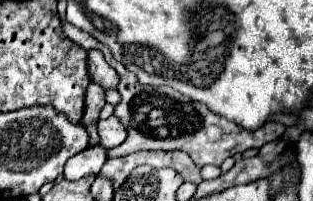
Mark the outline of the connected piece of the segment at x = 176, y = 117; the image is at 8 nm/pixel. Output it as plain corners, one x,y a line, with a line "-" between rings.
62,23
64,33
68,39
72,39
76,45
88,49
98,49
104,53
104,59
116,69
120,83
118,83
118,91
122,95
122,101
116,105
114,115
118,115
118,119
122,121
122,125
128,131
128,137
122,145
114,147
108,151
108,159
114,157
122,157
122,155
130,155
142,149
162,149
162,151
184,151
192,157
192,161
198,167
204,165
222,165
228,157
234,157
236,153
244,153
250,147
260,149
262,145
270,143
270,141
278,141
282,139
286,125
282,123
264,123
262,127
258,127
256,131
246,131
242,127
238,127
236,123
224,119
222,115
212,113
204,103
196,103
190,97
170,89
170,87
152,87
152,85
140,85
136,75
132,75
130,71
126,71
126,67
122,63
118,63
110,49
104,43
98,43
90,33
70,25
70,23

